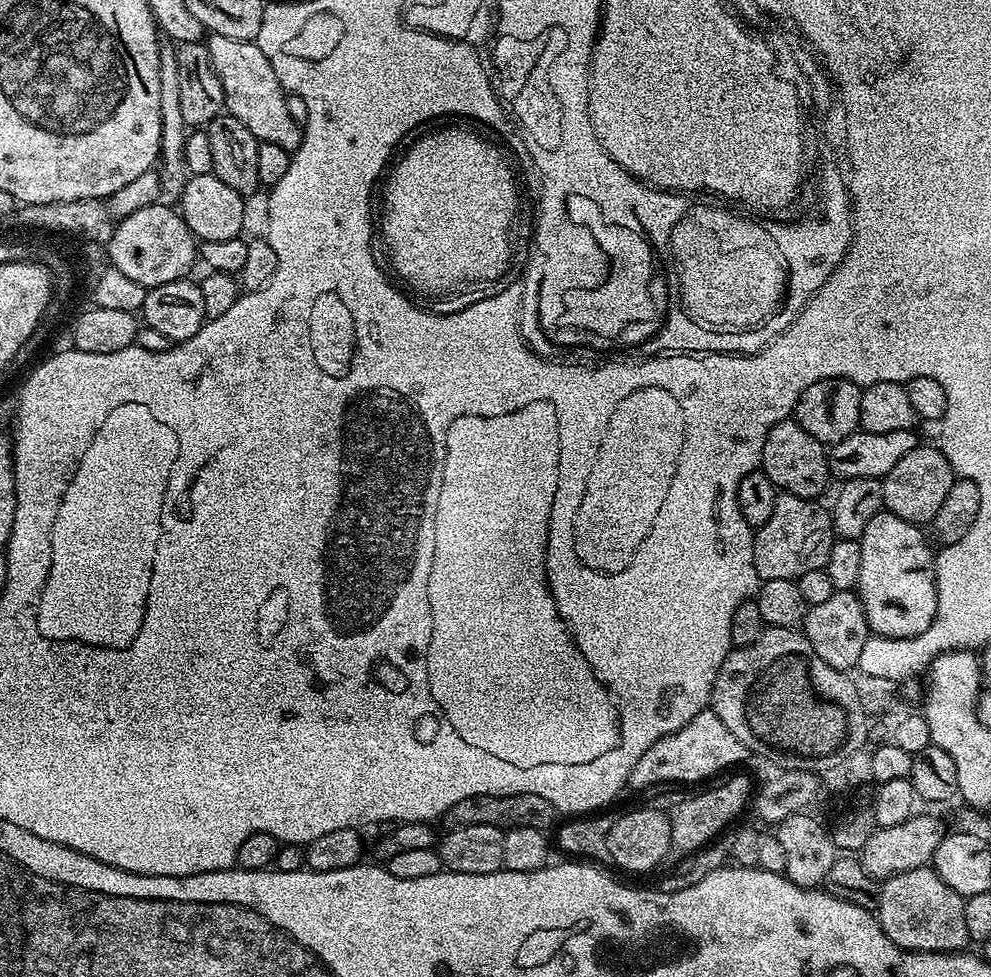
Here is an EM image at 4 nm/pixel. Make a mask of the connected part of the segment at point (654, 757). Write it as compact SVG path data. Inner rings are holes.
M705 710L690 718L686 726L674 730L674 734L666 734L638 758L638 763L634 765L634 770L630 770L628 788L648 788L654 786L678 786L674 784L692 784L695 780L704 780L707 776L712 776L715 772L720 772L723 768L728 768L731 764L736 764L739 760L749 759L748 748L726 726L722 723L722 718L710 710Z

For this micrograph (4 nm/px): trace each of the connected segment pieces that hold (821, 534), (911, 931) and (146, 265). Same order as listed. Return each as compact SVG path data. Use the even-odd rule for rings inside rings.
M780 492L774 502L774 514L766 518L760 528L755 529L752 541L754 542L754 570L760 575L761 581L766 580L797 580L809 570L824 568L830 558L830 546L834 539L832 514L816 500L798 498L789 492Z
M931 866L896 872L879 885L874 915L879 920L886 938L908 952L958 952L969 947L964 917L965 897L958 895Z
M164 202L150 206L142 206L142 210L134 210L134 214L123 217L113 227L112 236L108 239L106 251L111 267L122 270L134 278L143 288L162 286L166 282L183 280L198 260L198 241L186 226L175 207Z

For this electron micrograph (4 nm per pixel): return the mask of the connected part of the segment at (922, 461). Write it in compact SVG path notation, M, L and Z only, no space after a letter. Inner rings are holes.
M917 446L902 458L902 462L898 462L898 466L894 466L894 470L890 470L890 474L882 477L884 508L911 524L931 525L934 514L938 514L942 502L946 502L946 494L950 494L953 479L954 470L939 447Z

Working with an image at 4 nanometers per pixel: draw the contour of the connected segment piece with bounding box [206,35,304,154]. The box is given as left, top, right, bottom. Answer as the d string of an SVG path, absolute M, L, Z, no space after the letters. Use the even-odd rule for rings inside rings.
M209 35L206 40L209 56L213 62L224 91L224 106L227 115L238 118L250 134L262 144L282 146L290 154L298 151L304 142L302 126L290 118L286 110L286 93L272 73L270 61L255 42Z

